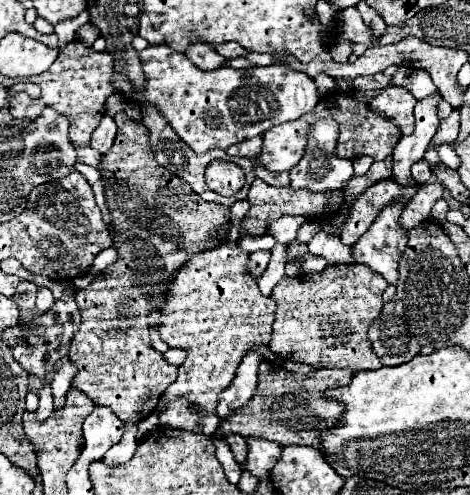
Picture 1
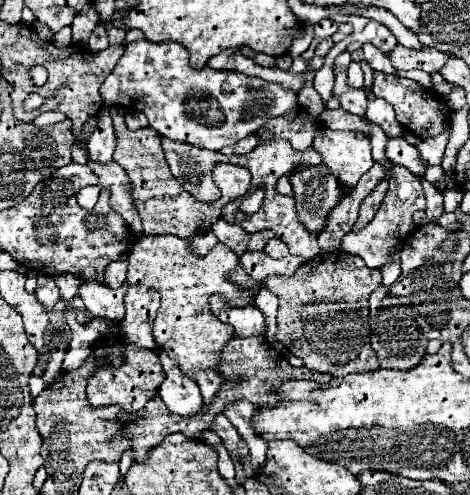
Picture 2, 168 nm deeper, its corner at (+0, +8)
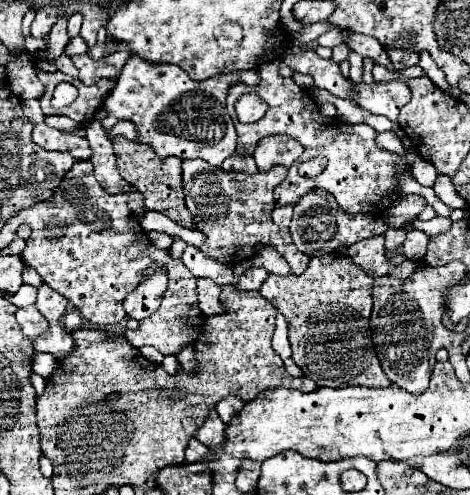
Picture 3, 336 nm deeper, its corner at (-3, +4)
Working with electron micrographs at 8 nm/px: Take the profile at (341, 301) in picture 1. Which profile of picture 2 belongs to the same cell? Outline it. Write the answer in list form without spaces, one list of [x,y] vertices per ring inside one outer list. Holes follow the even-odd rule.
[[[335,250],[335,252],[321,252],[319,256],[307,260],[293,276],[269,276],[261,282],[261,286],[265,286],[269,292],[273,292],[277,298],[279,298],[279,312],[277,312],[277,340],[297,358],[303,360],[303,364],[313,370],[313,372],[321,372],[321,374],[331,374],[331,376],[347,376],[347,374],[365,374],[365,372],[375,372],[379,368],[379,362],[377,362],[377,356],[371,348],[371,342],[369,342],[369,294],[381,286],[381,272],[379,270],[371,270],[363,264],[363,260],[359,256],[351,256],[343,250]]]

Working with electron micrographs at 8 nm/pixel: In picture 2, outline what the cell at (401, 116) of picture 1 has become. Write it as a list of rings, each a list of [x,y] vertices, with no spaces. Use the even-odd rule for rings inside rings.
[[[375,72],[375,82],[373,82],[371,90],[375,96],[381,96],[383,100],[387,100],[395,108],[399,124],[417,136],[429,136],[433,130],[435,130],[433,132],[433,136],[435,136],[435,134],[441,134],[451,128],[451,110],[449,110],[445,98],[437,92],[425,90],[419,82],[413,82],[407,78],[397,78],[393,74]]]

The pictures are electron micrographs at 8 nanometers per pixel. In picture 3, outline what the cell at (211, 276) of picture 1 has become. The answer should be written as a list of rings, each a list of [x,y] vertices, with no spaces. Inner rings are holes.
[[[172,258],[168,264],[154,264],[152,268],[146,268],[146,272],[142,272],[142,276],[140,276],[140,282],[144,282],[146,276],[156,274],[158,270],[164,270],[168,276],[168,288],[162,298],[162,306],[152,316],[140,320],[138,330],[126,330],[124,336],[136,348],[150,344],[162,354],[178,354],[182,350],[182,346],[188,346],[188,344],[194,346],[198,342],[200,322],[204,322],[204,314],[200,312],[200,306],[198,306],[196,276],[192,276],[188,272],[188,268],[182,264],[180,258]]]

